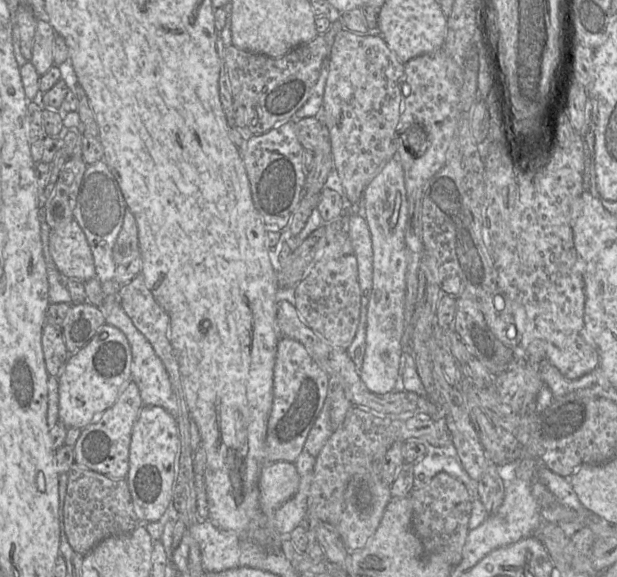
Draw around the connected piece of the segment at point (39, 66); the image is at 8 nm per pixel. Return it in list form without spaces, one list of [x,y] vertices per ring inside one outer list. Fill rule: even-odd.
[[[39,20],[36,28],[31,62],[42,76],[54,65],[57,34],[48,20]]]

